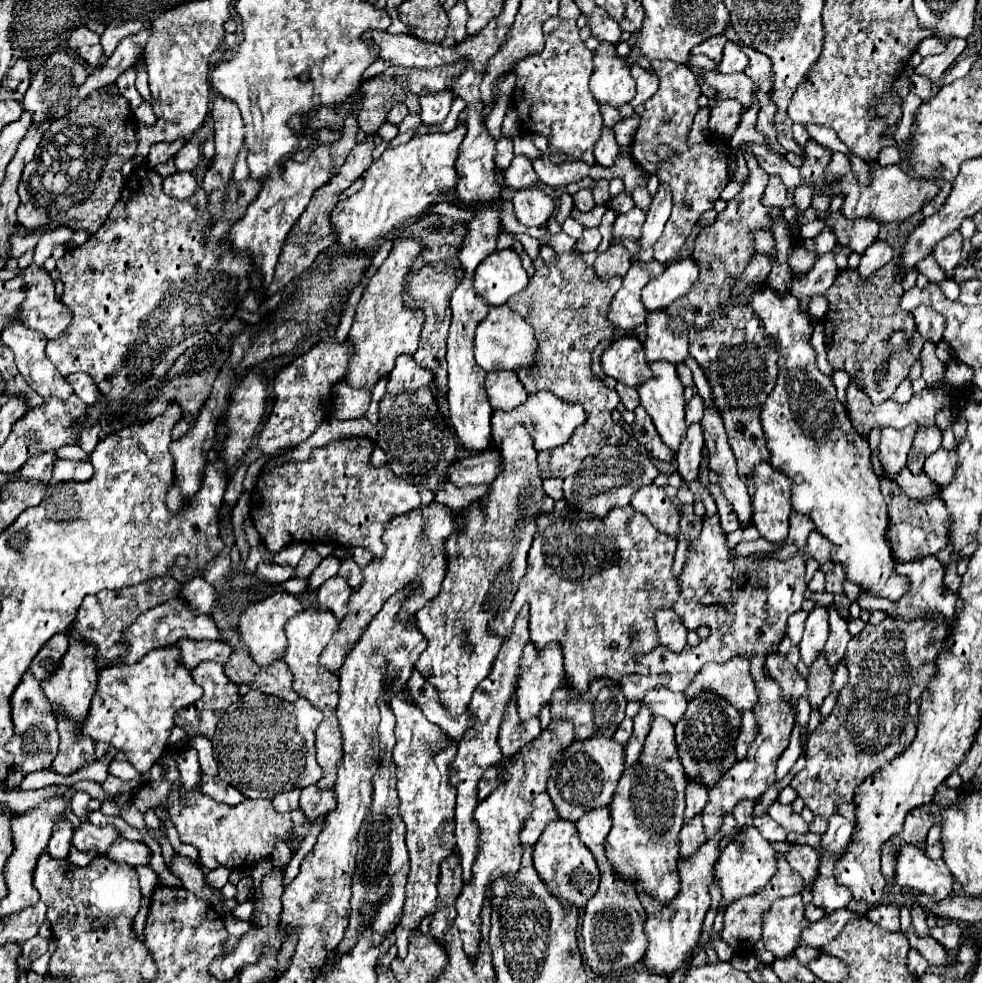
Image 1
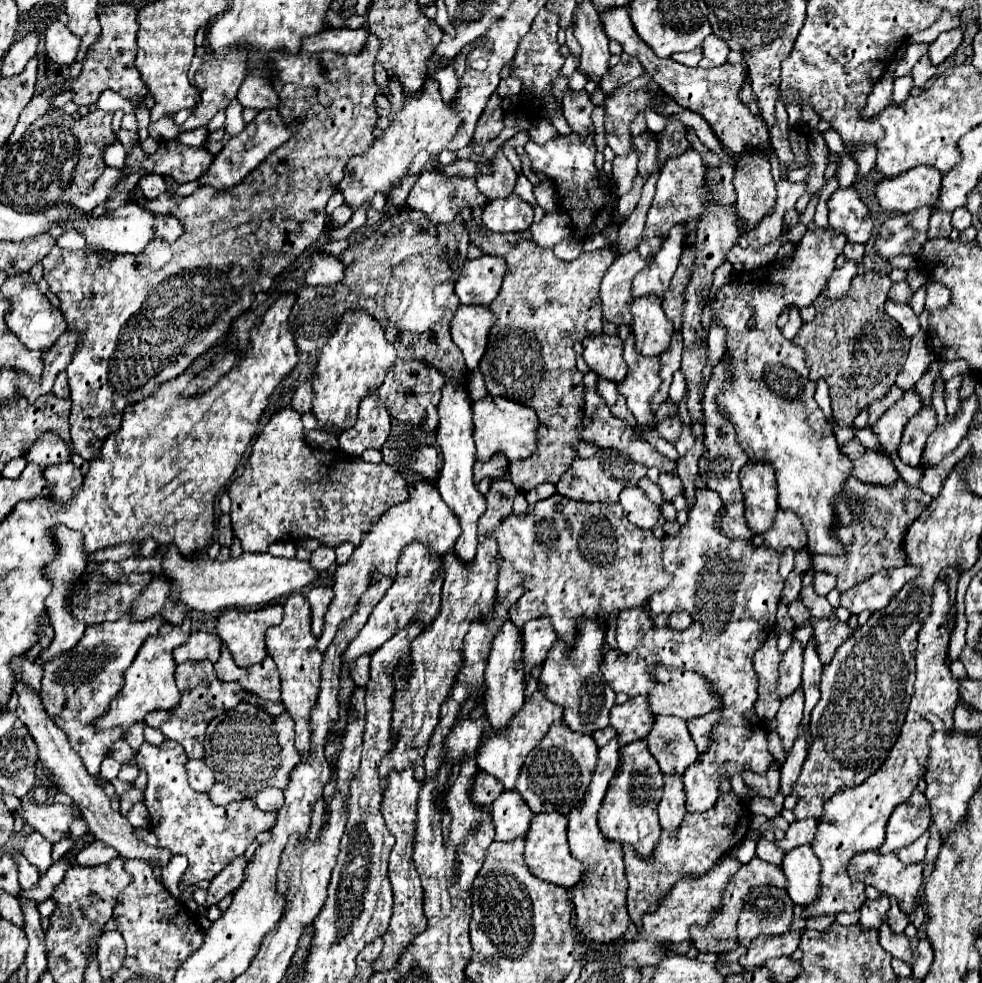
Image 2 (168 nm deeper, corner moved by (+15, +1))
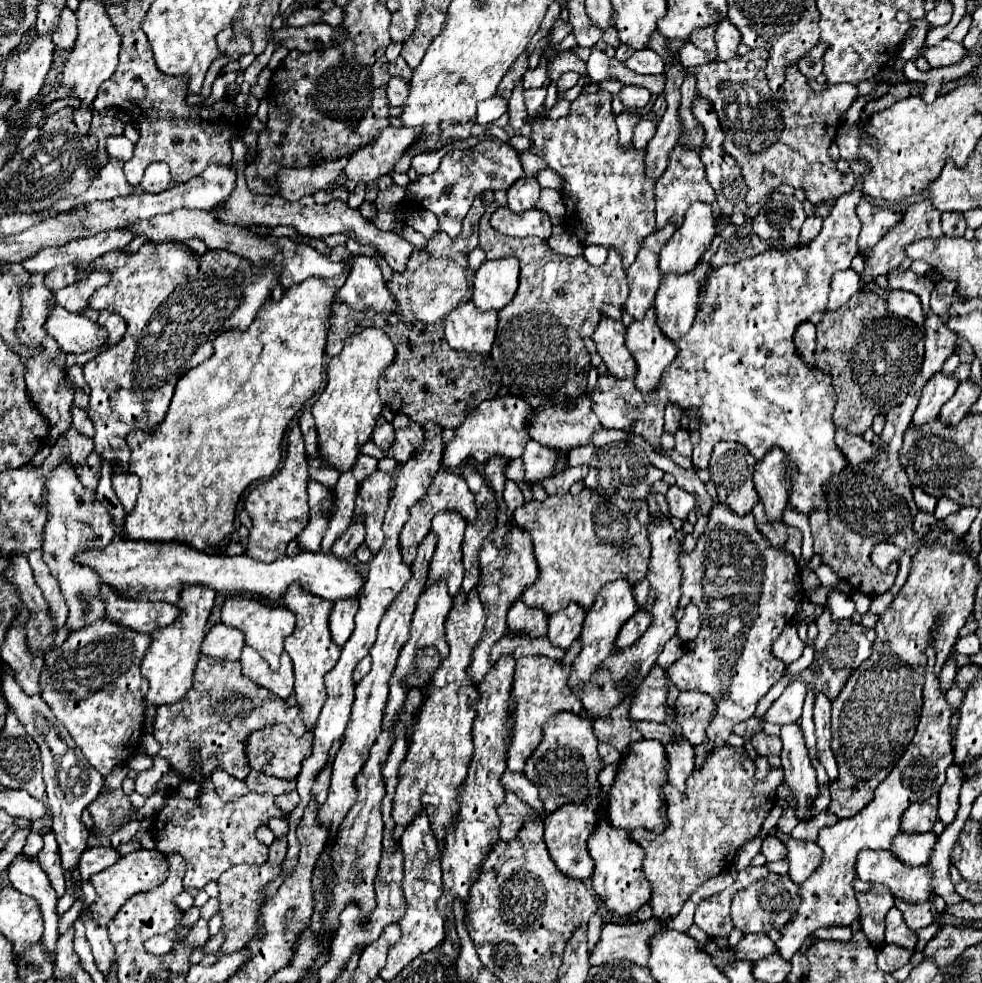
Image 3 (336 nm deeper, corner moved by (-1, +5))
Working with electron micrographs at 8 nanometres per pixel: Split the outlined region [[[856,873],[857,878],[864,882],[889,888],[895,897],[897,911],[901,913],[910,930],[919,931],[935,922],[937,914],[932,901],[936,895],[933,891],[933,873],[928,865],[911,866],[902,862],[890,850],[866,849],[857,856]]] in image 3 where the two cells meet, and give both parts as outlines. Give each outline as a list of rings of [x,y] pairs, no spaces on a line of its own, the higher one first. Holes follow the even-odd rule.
[[[866,849],[859,852],[856,862],[857,878],[872,885],[880,884],[889,888],[893,896],[904,903],[924,904],[932,902],[936,896],[933,891],[933,873],[928,865],[911,866],[902,862],[890,850]]]
[[[895,898],[895,907],[901,913],[905,924],[912,931],[919,931],[929,924],[935,922],[936,913],[934,912],[932,902],[924,904],[904,903],[904,900]]]

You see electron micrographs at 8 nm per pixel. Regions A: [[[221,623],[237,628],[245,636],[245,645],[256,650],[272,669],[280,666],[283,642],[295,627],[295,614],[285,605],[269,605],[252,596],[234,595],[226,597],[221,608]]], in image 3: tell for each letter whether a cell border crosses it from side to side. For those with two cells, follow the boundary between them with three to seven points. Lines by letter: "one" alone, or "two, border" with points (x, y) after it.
A: one

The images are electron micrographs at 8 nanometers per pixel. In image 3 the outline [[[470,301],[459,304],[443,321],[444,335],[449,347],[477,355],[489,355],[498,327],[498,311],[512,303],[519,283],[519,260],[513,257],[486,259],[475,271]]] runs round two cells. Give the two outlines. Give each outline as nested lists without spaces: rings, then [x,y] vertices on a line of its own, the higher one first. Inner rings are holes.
[[[486,259],[475,271],[471,302],[481,311],[503,311],[512,303],[519,283],[519,260]]]
[[[471,301],[459,304],[443,321],[449,347],[477,355],[489,355],[498,327],[498,311],[481,311]]]

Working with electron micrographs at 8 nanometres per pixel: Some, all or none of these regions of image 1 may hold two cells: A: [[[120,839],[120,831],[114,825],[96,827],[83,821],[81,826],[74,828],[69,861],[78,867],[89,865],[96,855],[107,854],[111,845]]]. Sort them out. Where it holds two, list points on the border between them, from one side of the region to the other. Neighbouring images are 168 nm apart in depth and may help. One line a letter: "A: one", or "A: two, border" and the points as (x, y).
A: two, border (72, 846), (74, 845), (80, 850), (98, 853)

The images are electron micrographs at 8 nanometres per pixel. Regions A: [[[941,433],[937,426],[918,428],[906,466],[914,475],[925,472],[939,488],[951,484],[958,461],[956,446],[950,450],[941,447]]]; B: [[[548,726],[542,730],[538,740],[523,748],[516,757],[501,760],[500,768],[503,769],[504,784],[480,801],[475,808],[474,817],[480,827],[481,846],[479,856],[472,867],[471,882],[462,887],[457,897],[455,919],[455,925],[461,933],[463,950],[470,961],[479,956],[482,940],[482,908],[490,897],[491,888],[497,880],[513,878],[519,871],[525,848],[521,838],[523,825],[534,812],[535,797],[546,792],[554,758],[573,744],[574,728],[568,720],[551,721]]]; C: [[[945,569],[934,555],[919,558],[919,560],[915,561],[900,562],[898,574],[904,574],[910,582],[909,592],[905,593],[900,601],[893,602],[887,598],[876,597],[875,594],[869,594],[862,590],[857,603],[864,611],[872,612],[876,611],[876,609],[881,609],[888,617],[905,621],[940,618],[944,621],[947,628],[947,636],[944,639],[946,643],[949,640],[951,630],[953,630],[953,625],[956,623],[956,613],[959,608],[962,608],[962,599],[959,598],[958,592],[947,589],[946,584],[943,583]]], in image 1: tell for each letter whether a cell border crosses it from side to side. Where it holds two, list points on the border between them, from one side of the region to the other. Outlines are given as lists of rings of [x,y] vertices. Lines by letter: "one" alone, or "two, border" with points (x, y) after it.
A: two, border (941, 448), (937, 448), (923, 462), (924, 471)
B: one
C: one

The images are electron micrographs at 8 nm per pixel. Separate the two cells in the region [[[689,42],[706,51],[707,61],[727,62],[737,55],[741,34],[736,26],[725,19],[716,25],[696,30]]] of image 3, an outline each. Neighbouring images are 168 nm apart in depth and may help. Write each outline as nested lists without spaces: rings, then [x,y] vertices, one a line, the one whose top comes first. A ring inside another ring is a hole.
[[[728,19],[721,20],[715,25],[714,40],[715,61],[727,62],[735,58],[738,46],[741,44],[741,34]]]
[[[715,25],[710,27],[700,28],[693,32],[689,42],[693,42],[694,45],[701,50],[706,51],[708,54],[707,61],[715,61]]]

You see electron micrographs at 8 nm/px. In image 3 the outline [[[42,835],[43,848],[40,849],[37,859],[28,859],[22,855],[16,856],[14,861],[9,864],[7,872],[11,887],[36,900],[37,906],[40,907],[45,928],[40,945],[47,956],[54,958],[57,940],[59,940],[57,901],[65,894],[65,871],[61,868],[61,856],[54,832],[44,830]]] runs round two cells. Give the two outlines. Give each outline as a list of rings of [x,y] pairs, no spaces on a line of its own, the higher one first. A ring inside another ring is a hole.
[[[44,830],[43,848],[38,853],[37,862],[44,870],[45,875],[48,876],[49,883],[53,891],[56,892],[57,898],[60,899],[65,894],[65,880],[64,870],[61,868],[61,856],[59,847],[57,847],[57,840],[54,832],[51,830]]]
[[[16,856],[7,868],[11,887],[36,900],[43,918],[44,933],[40,945],[49,957],[55,957],[58,931],[58,911],[56,892],[49,883],[48,876],[37,859]]]

